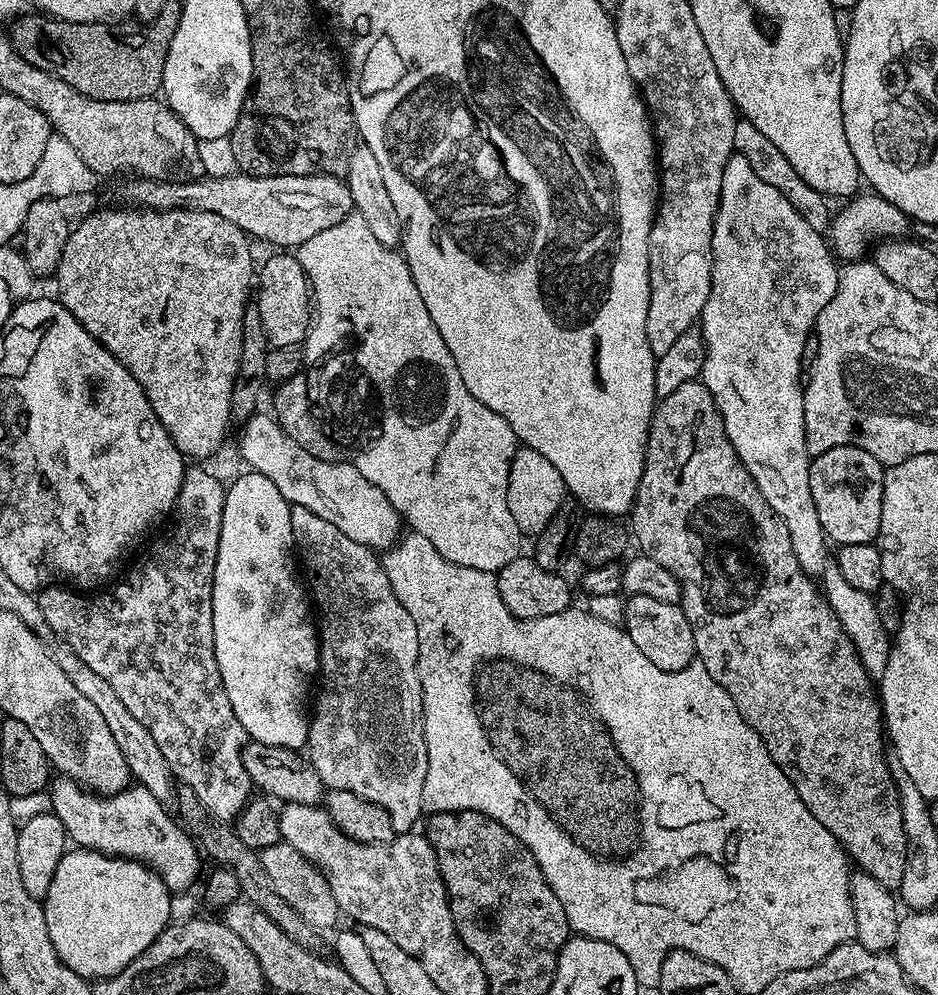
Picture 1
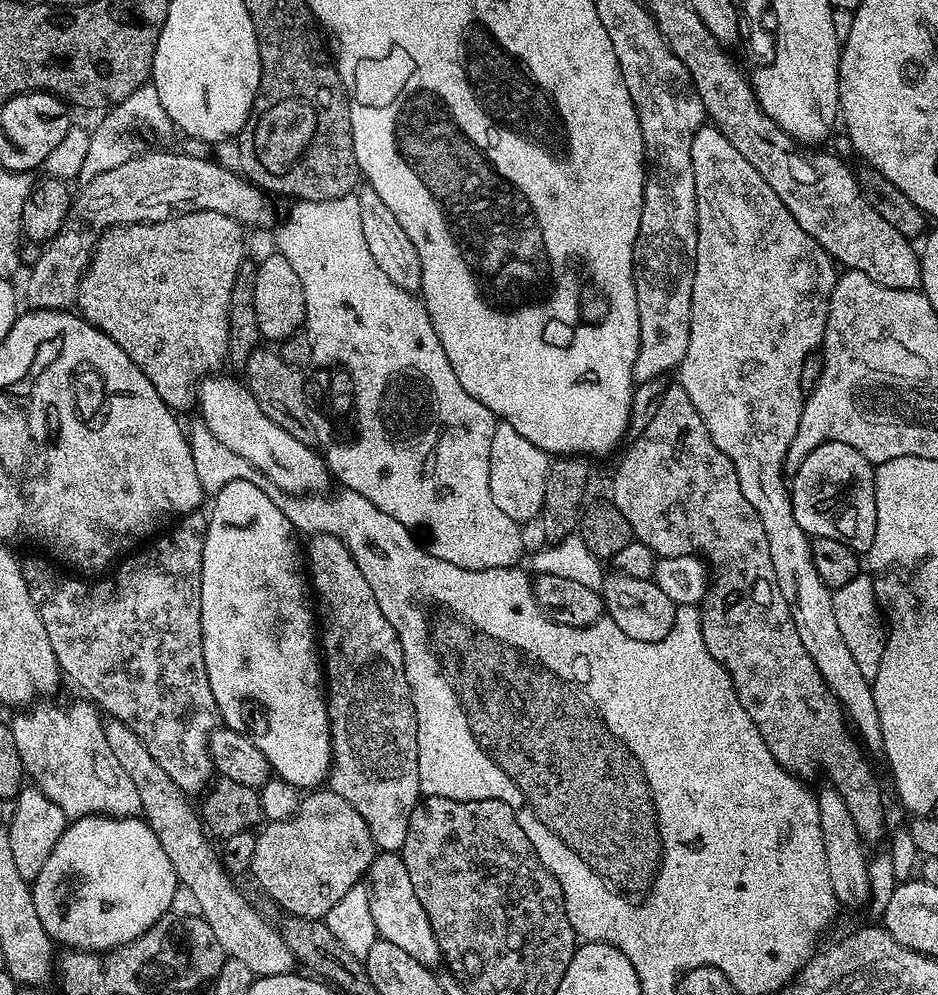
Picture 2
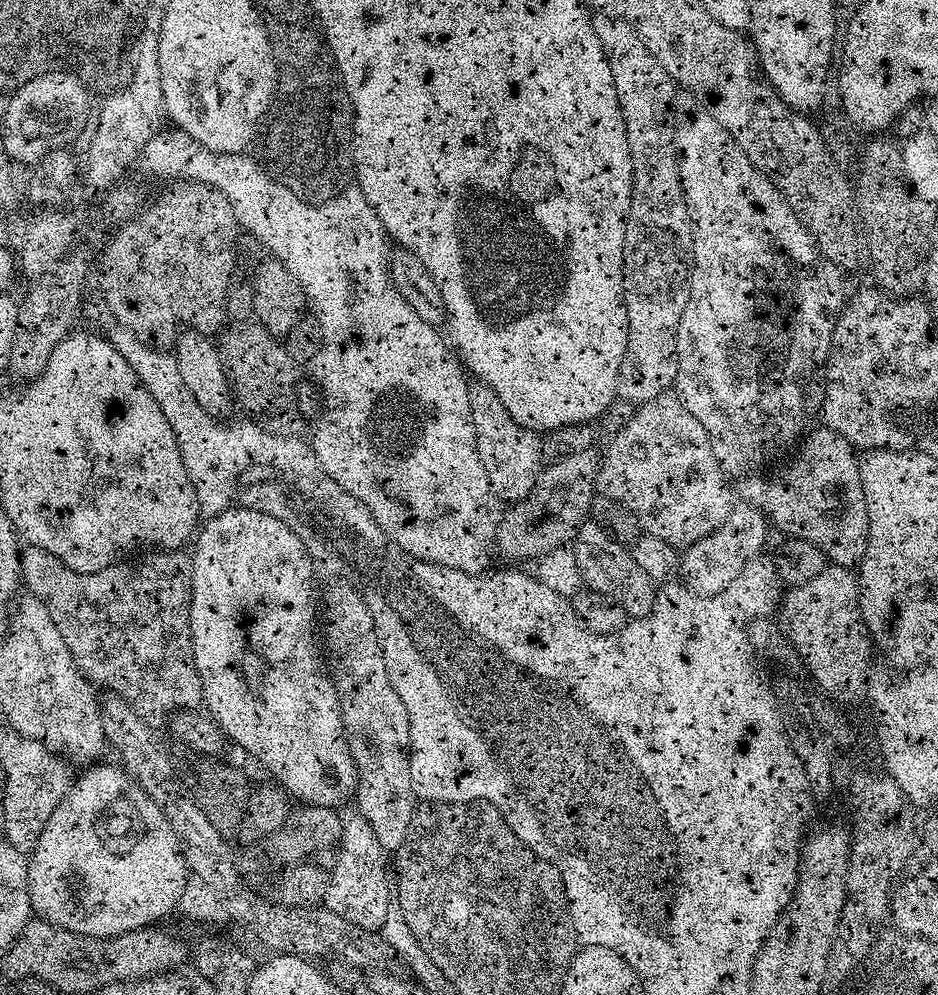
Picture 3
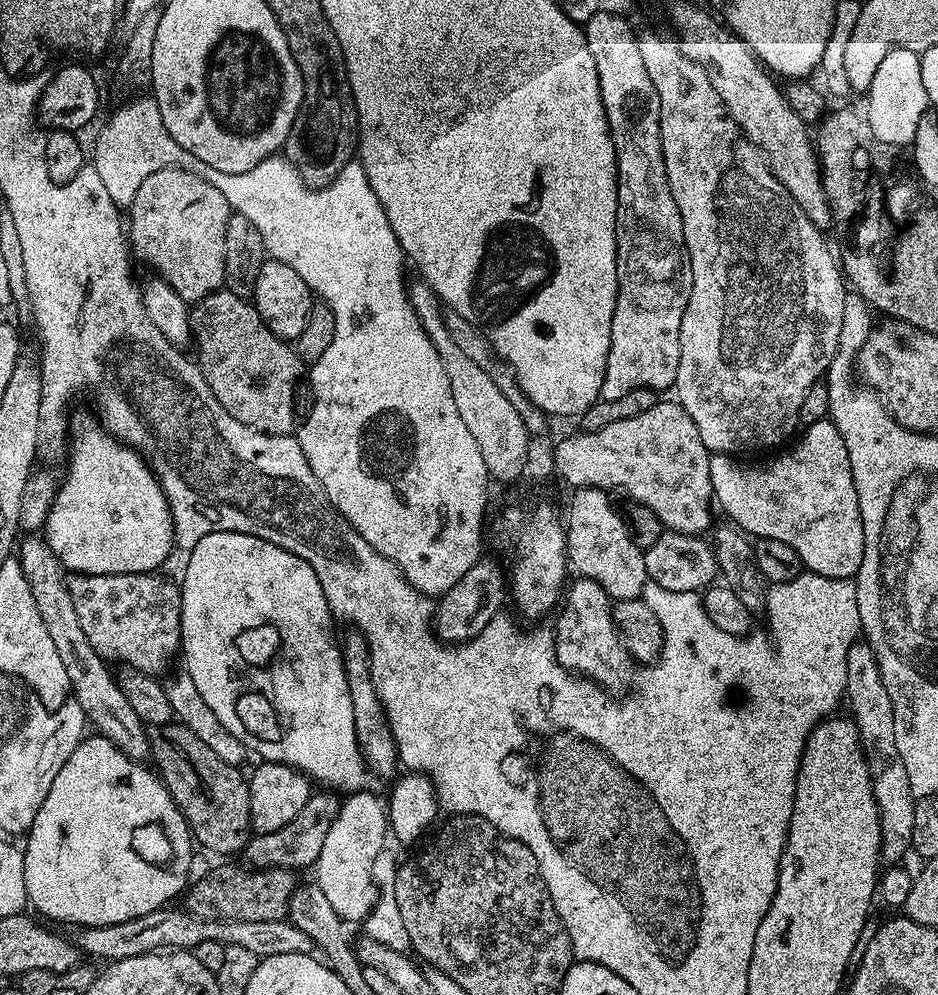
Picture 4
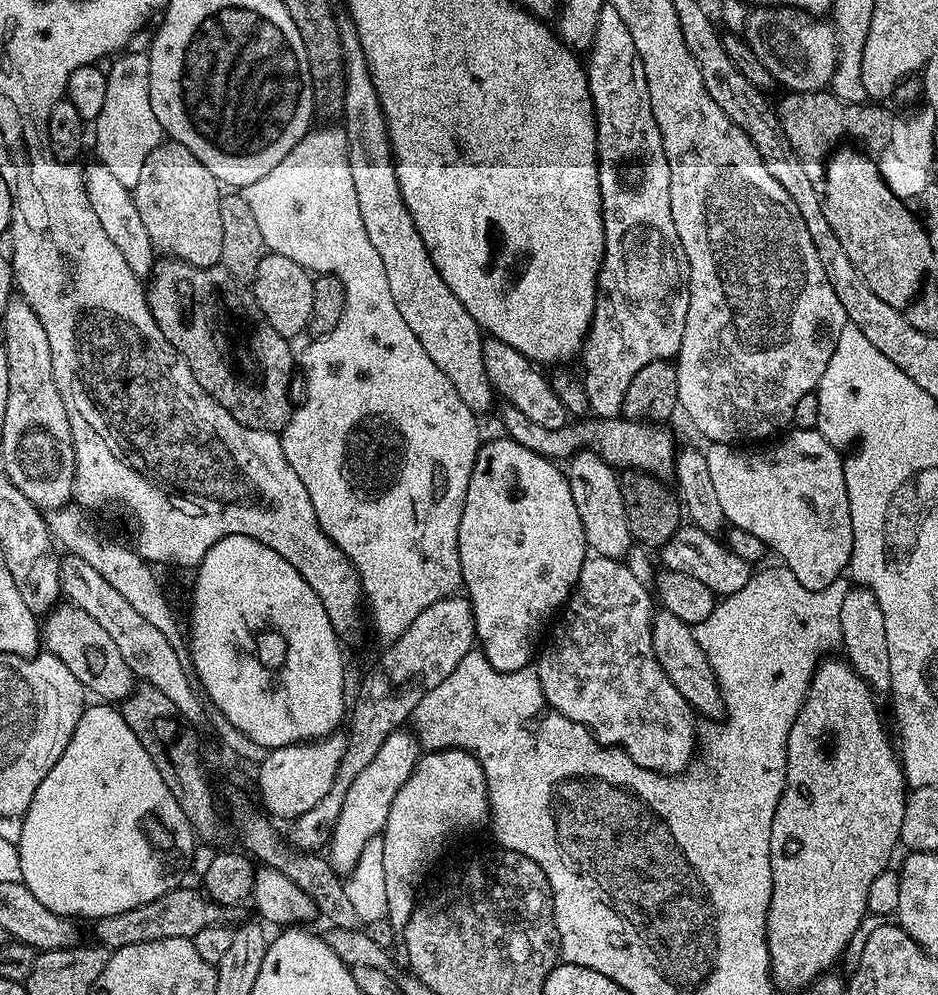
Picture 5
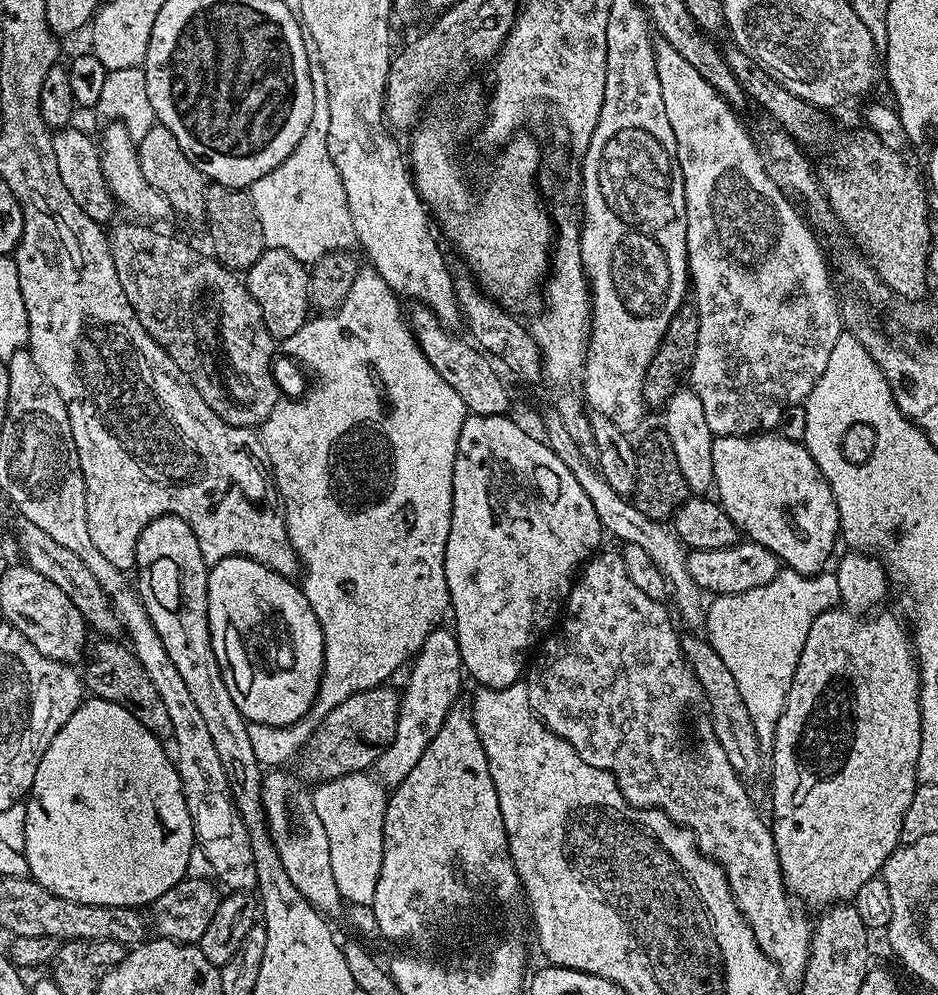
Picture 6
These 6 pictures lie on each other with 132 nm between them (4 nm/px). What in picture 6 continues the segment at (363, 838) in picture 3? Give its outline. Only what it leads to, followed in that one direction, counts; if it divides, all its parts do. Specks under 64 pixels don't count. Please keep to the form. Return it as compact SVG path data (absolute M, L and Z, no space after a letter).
M437 626L426 638L426 642L422 642L411 665L413 668L408 676L408 685L402 688L396 737L394 742L390 742L390 746L386 746L374 765L375 775L385 786L401 784L406 774L414 770L418 758L426 754L426 746L430 746L438 730L442 730L442 722L446 722L448 711L459 701L456 699L460 696L460 676L462 677L464 663L460 657L455 631L451 627L444 627Z

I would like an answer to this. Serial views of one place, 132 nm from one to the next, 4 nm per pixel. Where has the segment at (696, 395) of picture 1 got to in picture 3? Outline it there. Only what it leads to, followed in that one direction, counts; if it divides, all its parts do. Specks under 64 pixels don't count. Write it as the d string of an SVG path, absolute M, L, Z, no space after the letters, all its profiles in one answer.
M675 391L639 405L606 447L596 470L597 493L630 510L647 535L683 550L718 530L730 514L734 488L732 492L729 477L714 458L702 422L686 410Z

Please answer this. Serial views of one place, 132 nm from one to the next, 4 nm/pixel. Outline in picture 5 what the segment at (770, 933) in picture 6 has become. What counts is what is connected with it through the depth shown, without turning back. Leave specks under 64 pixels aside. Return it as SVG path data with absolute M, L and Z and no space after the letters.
M589 555L578 574L576 587L562 609L560 625L551 629L552 637L548 645L547 640L543 645L544 653L541 656L539 653L534 671L542 686L545 702L558 710L558 714L589 728L599 744L621 748L634 758L634 762L638 762L638 766L674 776L693 763L698 748L698 723L694 709L688 705L686 698L682 698L682 694L678 694L678 686L666 678L666 670L662 670L654 654L654 596L644 588L647 588L645 581L636 577L623 559Z

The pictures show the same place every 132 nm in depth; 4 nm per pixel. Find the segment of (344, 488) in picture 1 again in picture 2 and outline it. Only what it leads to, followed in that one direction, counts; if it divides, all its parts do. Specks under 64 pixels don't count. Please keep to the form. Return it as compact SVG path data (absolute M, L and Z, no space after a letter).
M220 375L205 376L198 389L198 416L210 434L214 434L214 438L218 438L226 450L234 450L238 458L246 458L246 462L257 468L271 487L289 494L323 493L330 481L325 457L321 453L319 456L316 453L319 451L313 445L290 438L290 434L286 434L278 422L270 422L270 418L262 414L262 406L258 406L258 398L254 398L247 383L239 379L236 381L232 376Z

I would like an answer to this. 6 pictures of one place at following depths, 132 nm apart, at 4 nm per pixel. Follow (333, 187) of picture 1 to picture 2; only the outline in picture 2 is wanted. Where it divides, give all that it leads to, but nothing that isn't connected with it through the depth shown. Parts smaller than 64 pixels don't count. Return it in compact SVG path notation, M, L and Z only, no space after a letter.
M181 150L175 152L144 152L132 156L126 162L122 162L122 166L114 166L114 170L106 170L106 174L98 174L98 178L87 181L83 185L84 189L80 193L75 193L74 199L68 205L68 213L66 214L66 222L62 222L62 226L58 230L58 234L53 236L51 240L43 245L44 253L37 258L32 264L32 273L28 276L28 304L29 309L35 310L38 308L49 308L50 310L68 310L76 303L76 295L80 289L80 279L84 277L84 271L88 268L88 264L92 260L92 254L96 250L96 243L100 241L101 236L110 228L115 228L117 224L153 224L154 222L162 222L168 220L172 216L181 216L187 212L205 212L206 210L214 210L220 214L226 214L236 219L242 226L249 226L253 224L256 228L264 228L272 220L272 204L267 195L261 189L257 188L251 180L244 179L243 175L230 172L228 169L223 168L220 164L215 164L215 159L209 158L194 158L188 157Z

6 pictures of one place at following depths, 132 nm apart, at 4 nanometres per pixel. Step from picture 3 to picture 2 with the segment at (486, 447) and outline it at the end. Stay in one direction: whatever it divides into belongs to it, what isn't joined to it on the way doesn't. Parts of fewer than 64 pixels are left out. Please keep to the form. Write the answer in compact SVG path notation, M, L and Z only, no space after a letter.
M497 423L494 438L490 438L490 494L494 494L494 503L506 518L525 522L543 513L549 463L549 453L534 446L530 438L522 438L514 426Z

